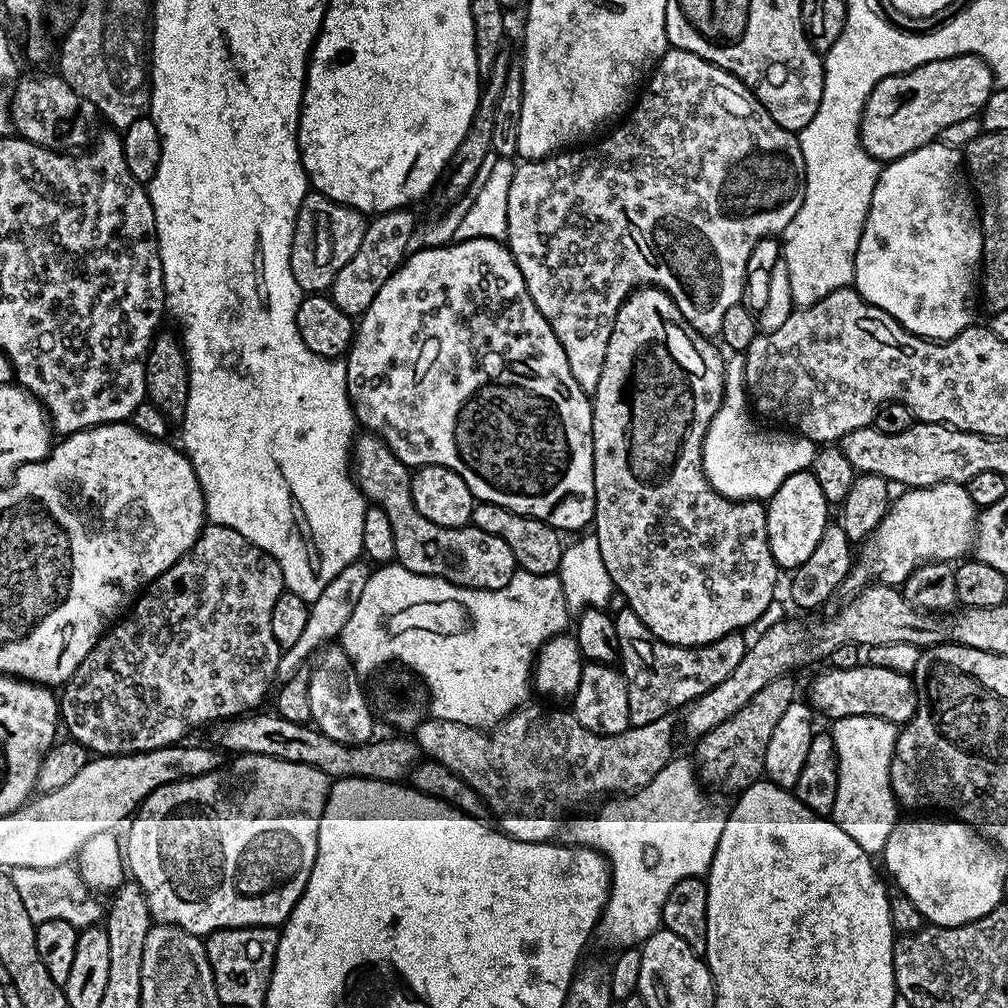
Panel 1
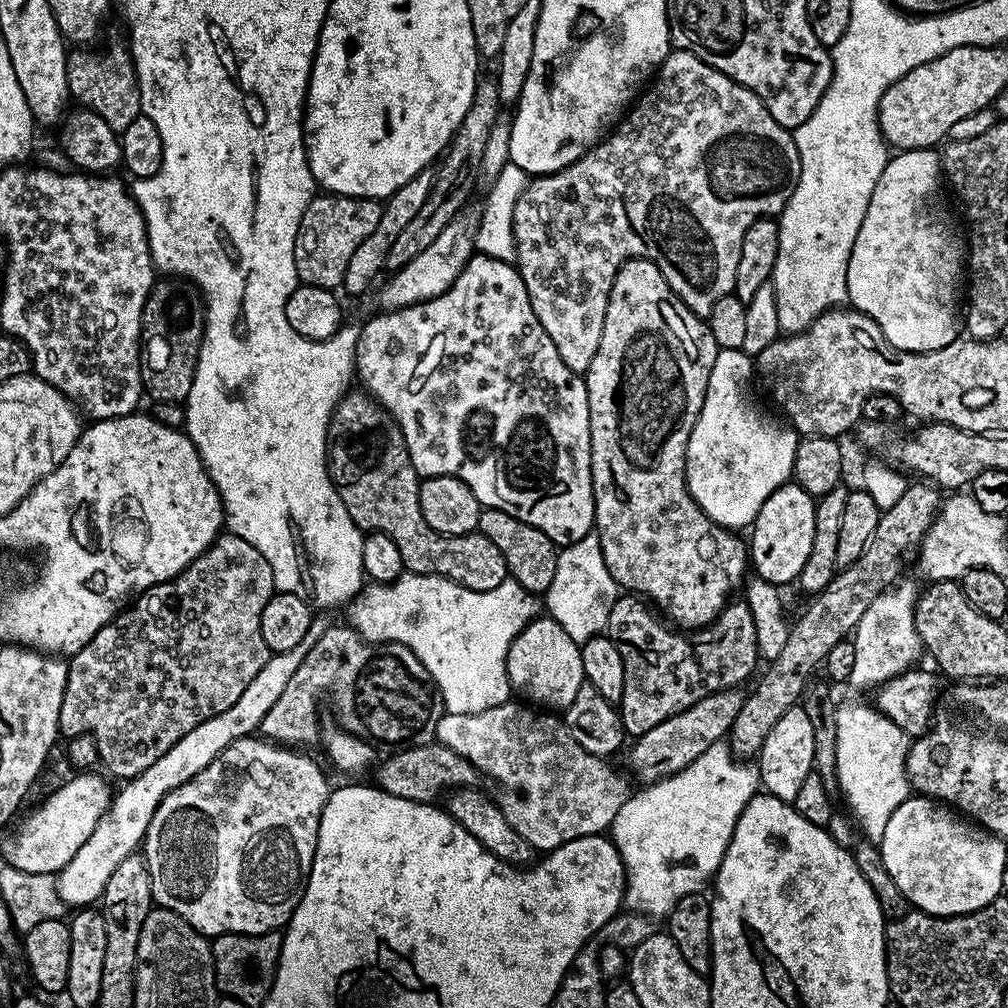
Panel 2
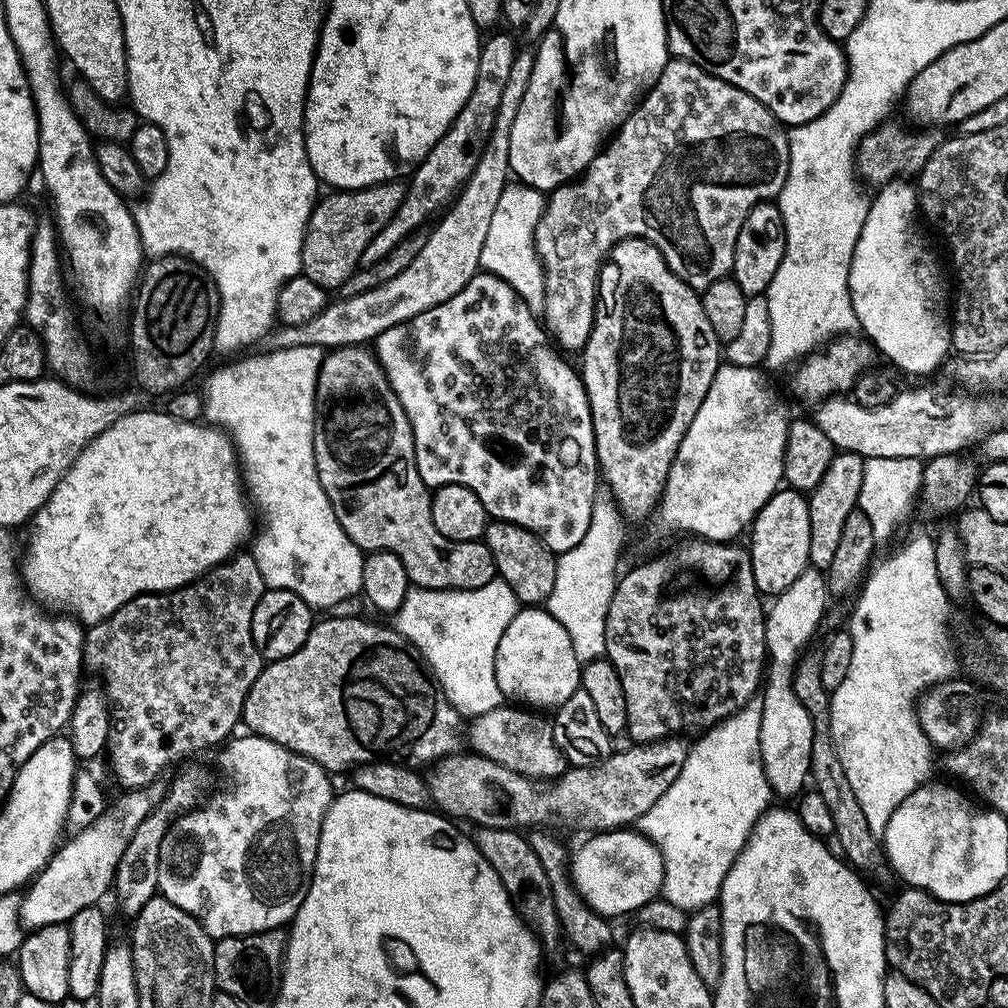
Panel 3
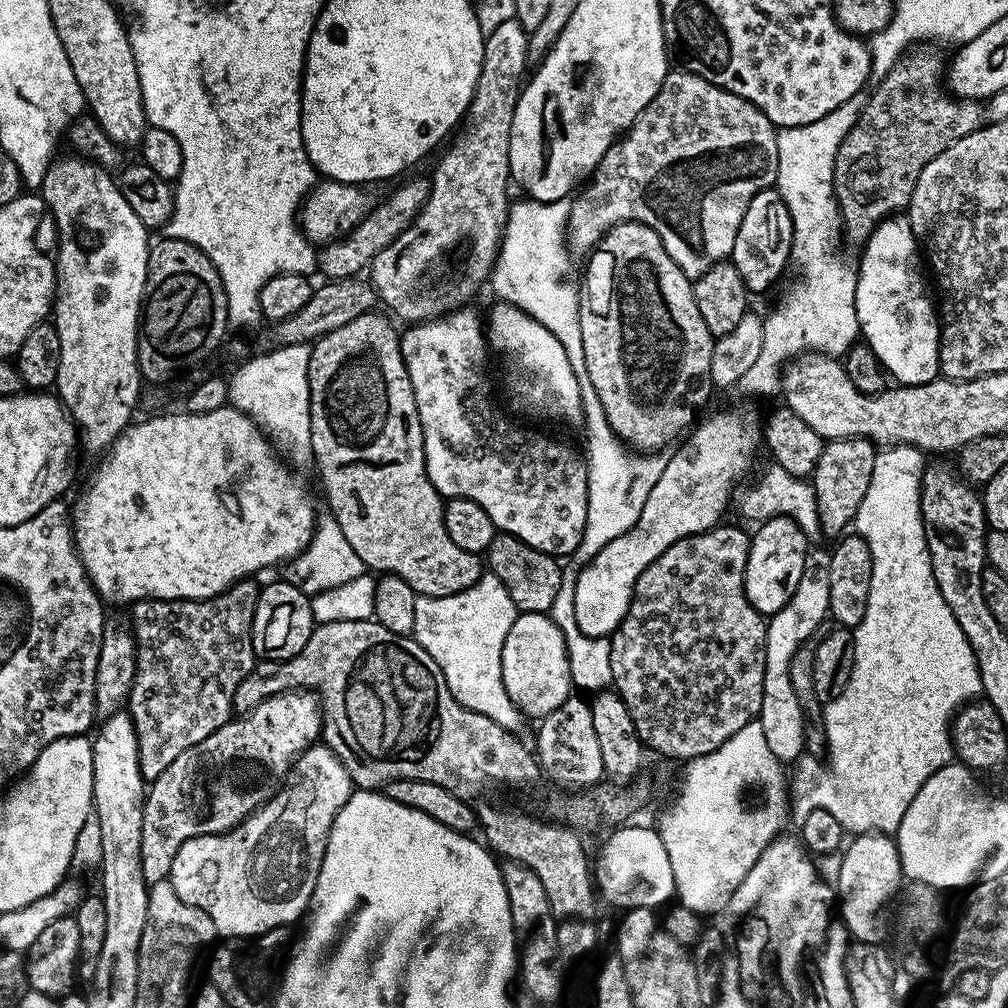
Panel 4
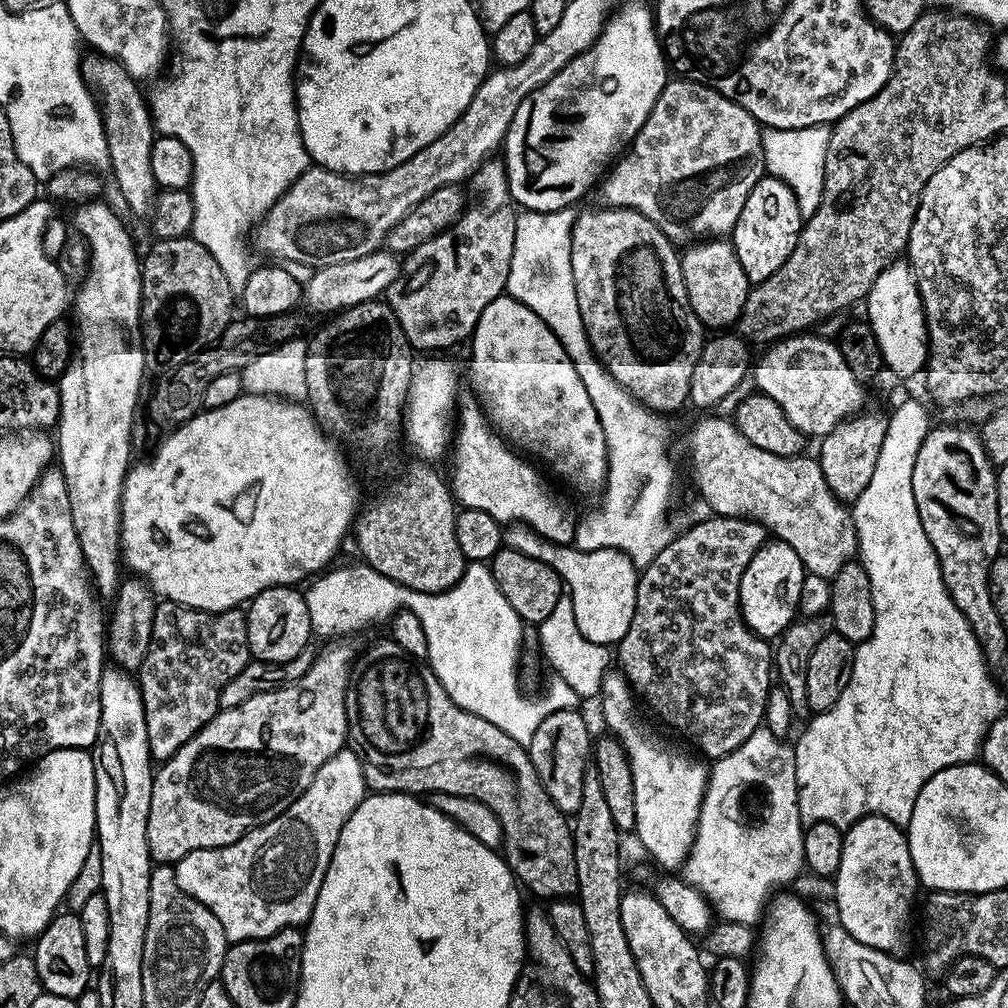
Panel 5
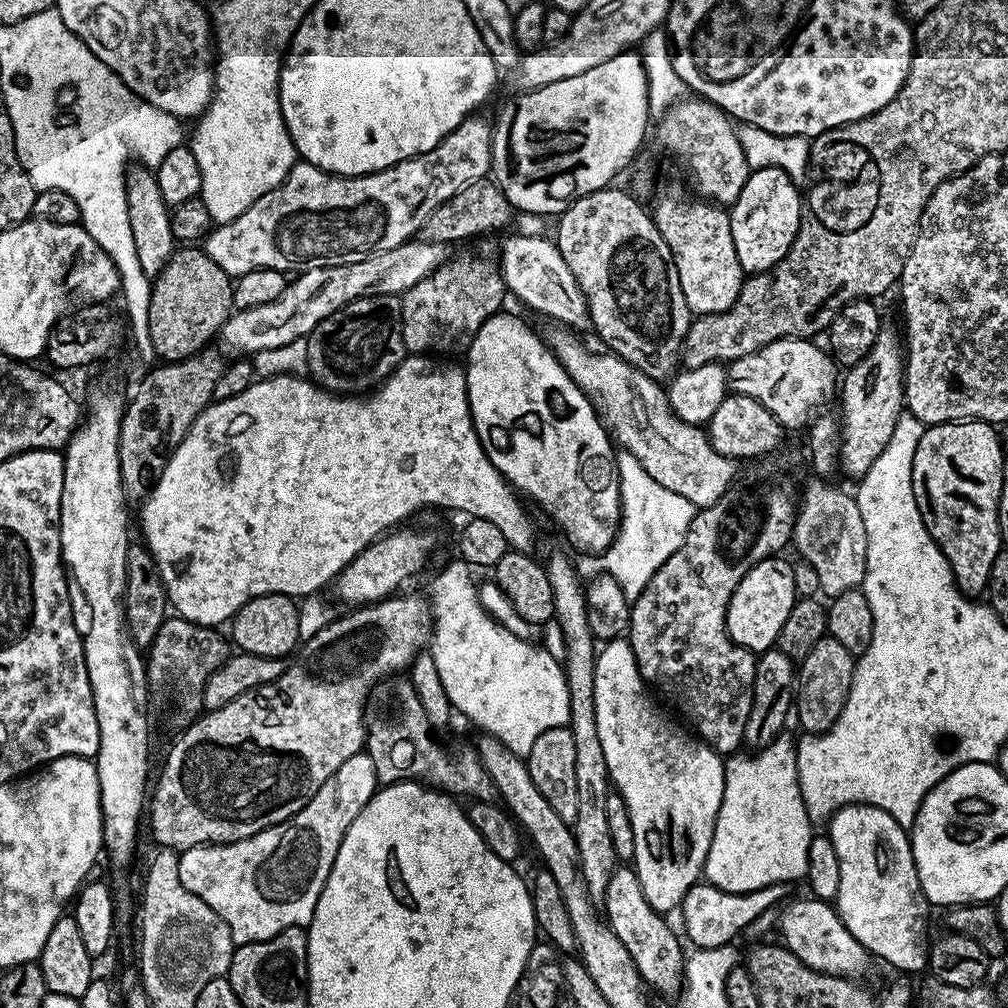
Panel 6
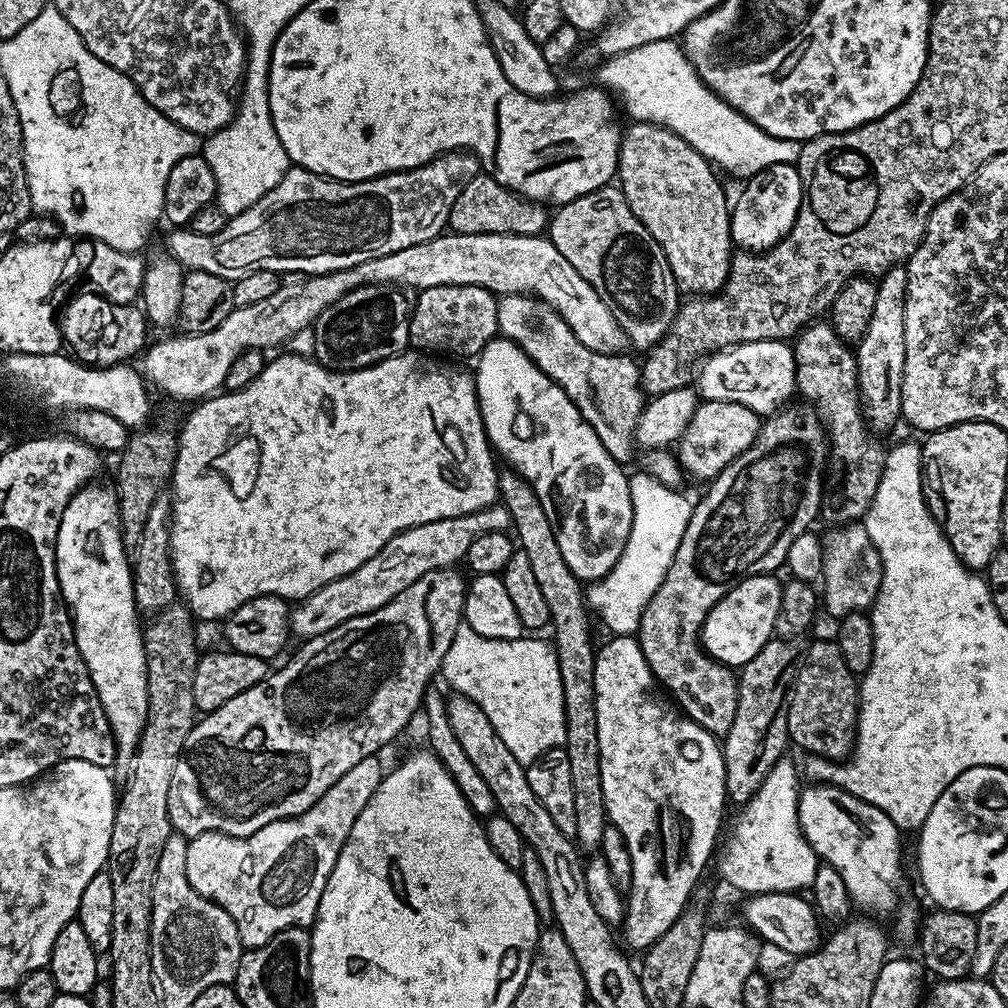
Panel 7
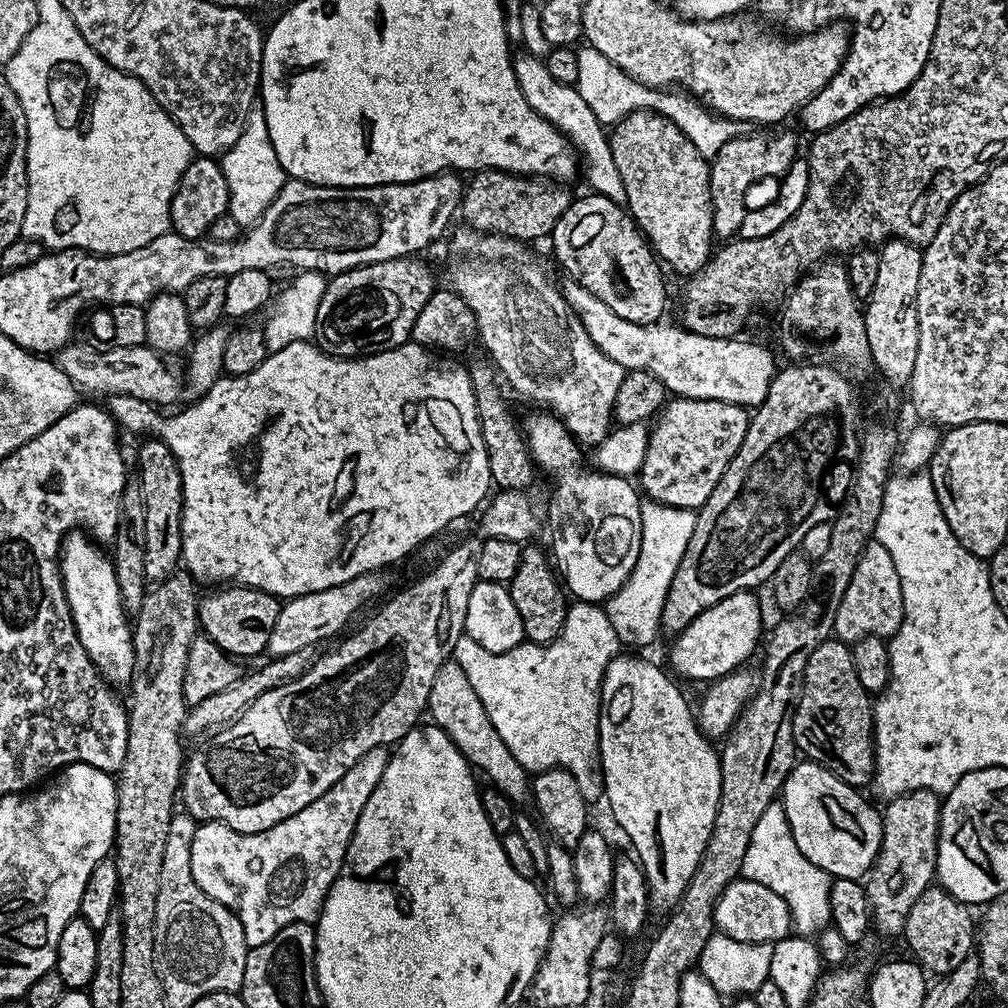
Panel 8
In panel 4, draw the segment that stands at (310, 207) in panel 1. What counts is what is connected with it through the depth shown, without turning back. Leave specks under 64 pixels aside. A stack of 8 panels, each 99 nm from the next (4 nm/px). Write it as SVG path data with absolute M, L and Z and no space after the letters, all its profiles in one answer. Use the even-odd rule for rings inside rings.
M408 180L405 184L400 184L384 201L377 203L372 211L368 213L360 225L354 231L336 240L333 244L323 245L318 252L318 272L328 280L346 280L356 278L360 272L371 265L373 258L378 254L378 250L386 250L402 230L406 230L412 224L412 220L422 210L422 206L428 197L428 180Z

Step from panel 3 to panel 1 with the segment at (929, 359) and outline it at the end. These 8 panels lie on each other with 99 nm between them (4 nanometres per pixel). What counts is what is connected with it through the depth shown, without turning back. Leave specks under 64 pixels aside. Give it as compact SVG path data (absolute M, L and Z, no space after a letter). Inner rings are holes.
M933 142L906 154L902 158L885 163L880 169L880 177L874 186L872 201L868 207L868 217L864 223L864 229L858 242L856 251L856 274L854 287L860 293L860 297L890 314L906 330L910 330L916 336L925 336L927 340L953 340L964 328L973 327L972 311L978 304L978 273L982 268L984 259L984 231L980 229L980 209L974 195L974 189L966 175L966 165L961 149L951 148L939 142Z

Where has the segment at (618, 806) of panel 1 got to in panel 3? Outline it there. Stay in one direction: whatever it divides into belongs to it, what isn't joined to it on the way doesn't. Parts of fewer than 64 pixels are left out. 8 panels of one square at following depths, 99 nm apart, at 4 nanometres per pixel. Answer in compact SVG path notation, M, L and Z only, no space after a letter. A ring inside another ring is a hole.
M753 698L743 704L732 716L712 725L703 733L704 736L688 749L686 766L682 774L674 778L674 786L642 814L638 822L641 836L648 837L662 854L664 863L663 899L685 910L699 910L702 906L713 903L720 895L720 887L738 854L746 846L750 834L760 817L768 811L774 800L766 770L762 766L760 753L760 731L762 730L763 699Z

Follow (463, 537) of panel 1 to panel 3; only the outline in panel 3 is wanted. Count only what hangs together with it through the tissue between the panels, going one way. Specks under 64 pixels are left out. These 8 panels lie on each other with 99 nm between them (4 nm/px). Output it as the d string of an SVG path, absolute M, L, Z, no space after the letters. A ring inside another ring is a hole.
M352 344L349 348L333 348L327 353L320 367L318 382L316 383L316 421L314 422L314 462L318 470L318 482L322 482L322 490L326 490L326 498L330 498L330 506L334 510L334 518L346 530L350 542L359 546L361 552L389 552L398 554L402 558L402 566L406 566L406 574L409 581L417 588L433 588L443 592L465 592L466 590L478 590L486 586L486 582L497 579L494 558L490 550L480 540L470 542L458 542L450 538L442 538L434 527L434 518L430 518L430 506L432 505L432 492L422 482L422 474L418 474L416 465L416 451L414 450L414 434L410 422L406 418L406 410L402 410L402 402L398 402L398 394L390 386L386 374L382 370L380 360L376 357L371 347Z

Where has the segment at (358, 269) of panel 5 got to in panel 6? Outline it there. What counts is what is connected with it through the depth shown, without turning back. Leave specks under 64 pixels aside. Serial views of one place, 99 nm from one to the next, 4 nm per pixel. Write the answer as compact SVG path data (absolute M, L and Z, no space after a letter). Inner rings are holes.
M413 238L402 246L394 246L394 250L379 252L373 256L362 258L362 262L350 262L342 266L322 266L321 268L311 268L309 272L299 273L285 288L284 292L272 302L266 302L264 306L254 306L253 308L242 308L233 311L220 329L219 339L224 339L224 344L232 354L255 354L257 352L275 352L287 349L296 340L308 337L330 314L342 310L355 300L361 300L367 296L395 296L403 294L408 288L412 288L422 278L426 278L435 268L439 268L446 259L446 248L442 244L426 244L419 239Z

